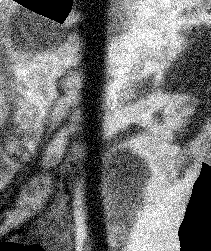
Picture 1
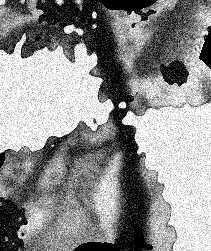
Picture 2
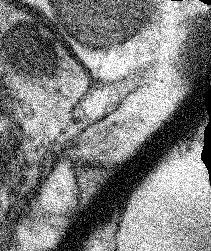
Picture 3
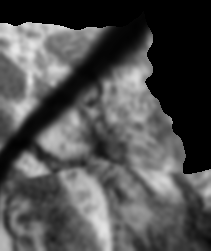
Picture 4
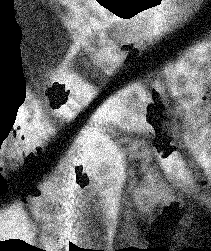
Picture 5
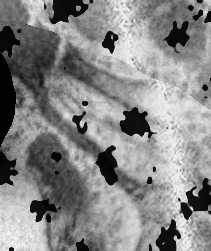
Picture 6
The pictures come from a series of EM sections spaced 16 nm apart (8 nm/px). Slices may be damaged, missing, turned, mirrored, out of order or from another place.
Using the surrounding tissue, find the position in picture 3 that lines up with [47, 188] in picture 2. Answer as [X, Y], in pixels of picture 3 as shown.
[56, 205]

